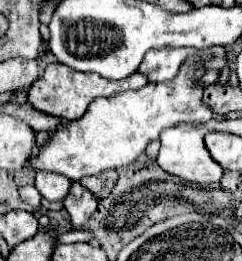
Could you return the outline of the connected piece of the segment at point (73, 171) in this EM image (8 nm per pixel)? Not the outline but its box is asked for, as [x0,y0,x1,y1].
[31,60,213,182]

